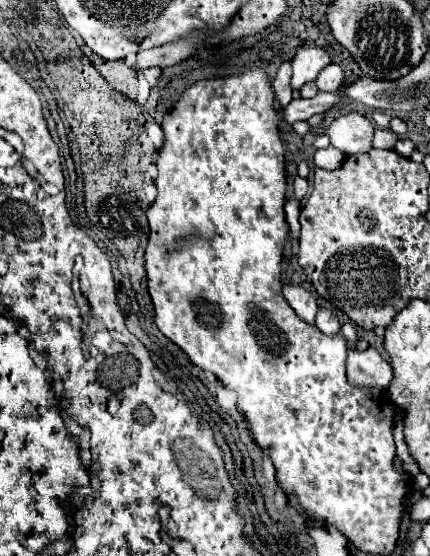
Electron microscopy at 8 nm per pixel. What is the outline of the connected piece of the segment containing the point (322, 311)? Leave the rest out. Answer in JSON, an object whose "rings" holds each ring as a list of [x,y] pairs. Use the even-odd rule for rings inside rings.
{"rings":[[[318,308],[318,314],[316,314],[316,326],[320,332],[328,334],[328,336],[334,336],[340,332],[340,322],[336,318],[334,312],[330,312],[328,308]]]}

